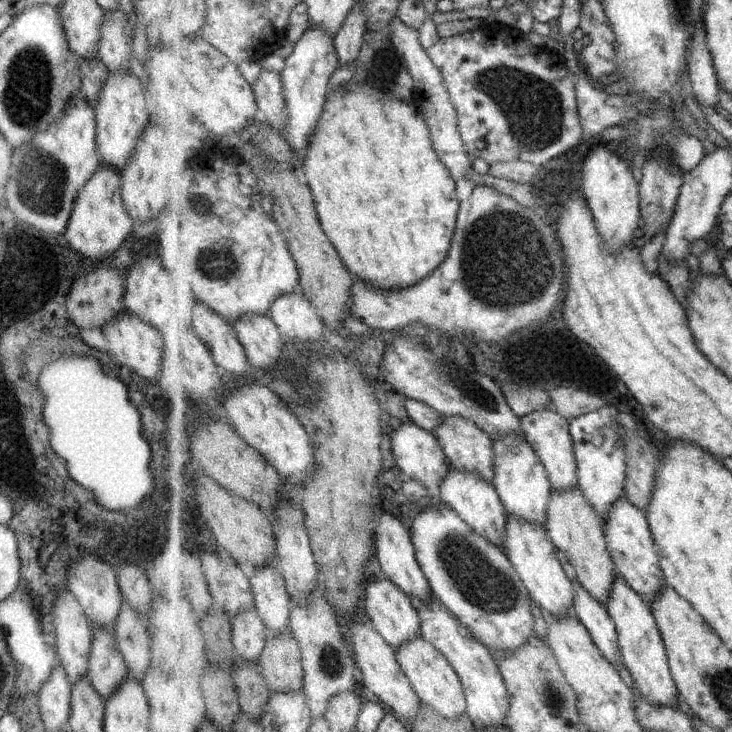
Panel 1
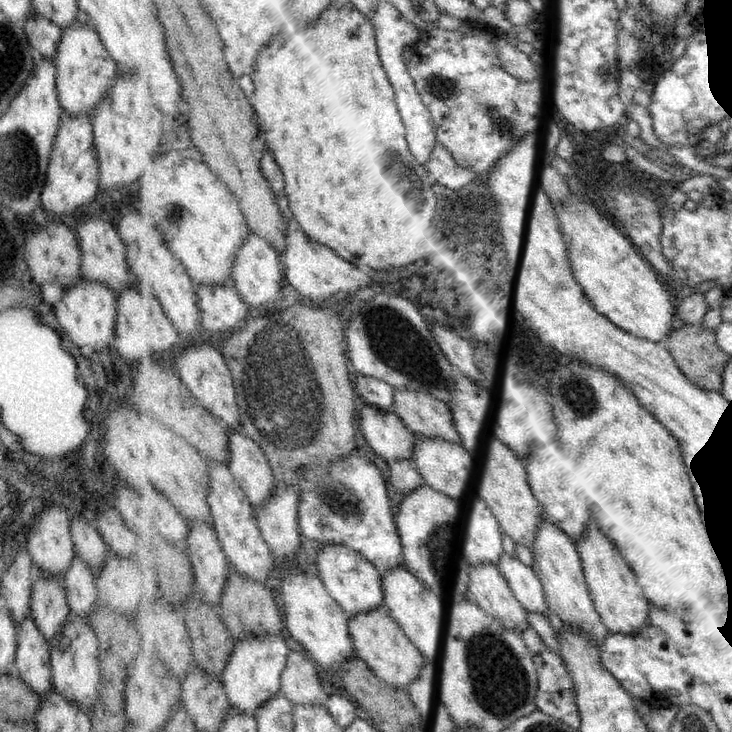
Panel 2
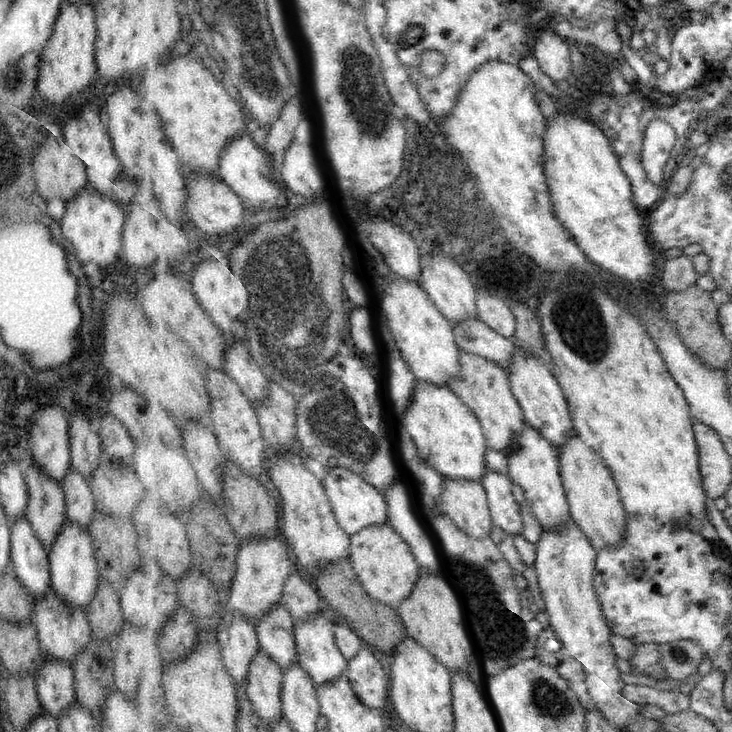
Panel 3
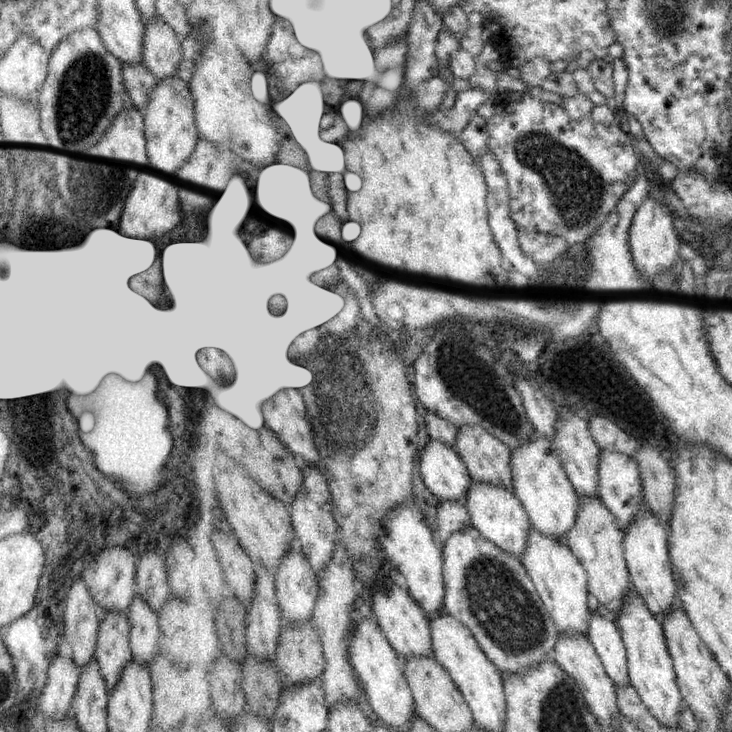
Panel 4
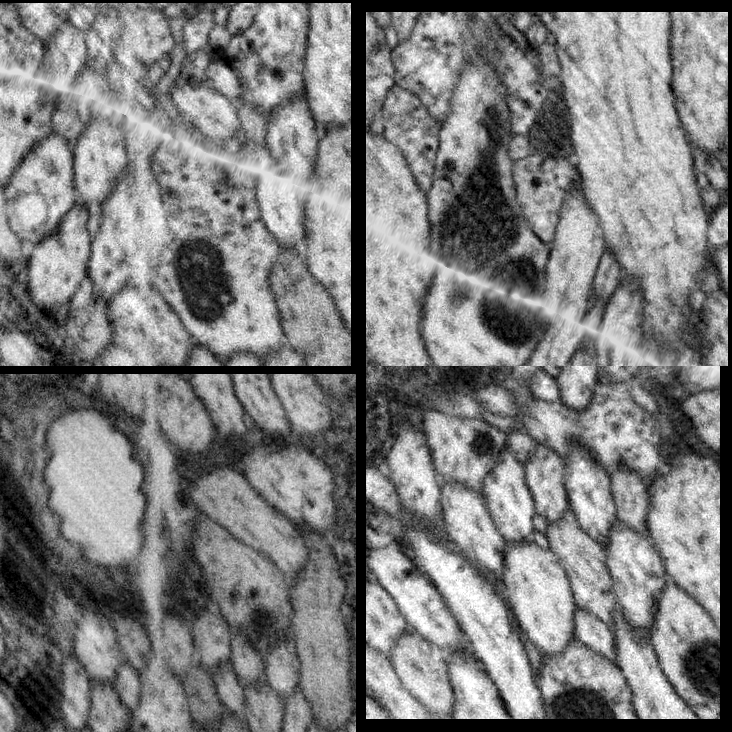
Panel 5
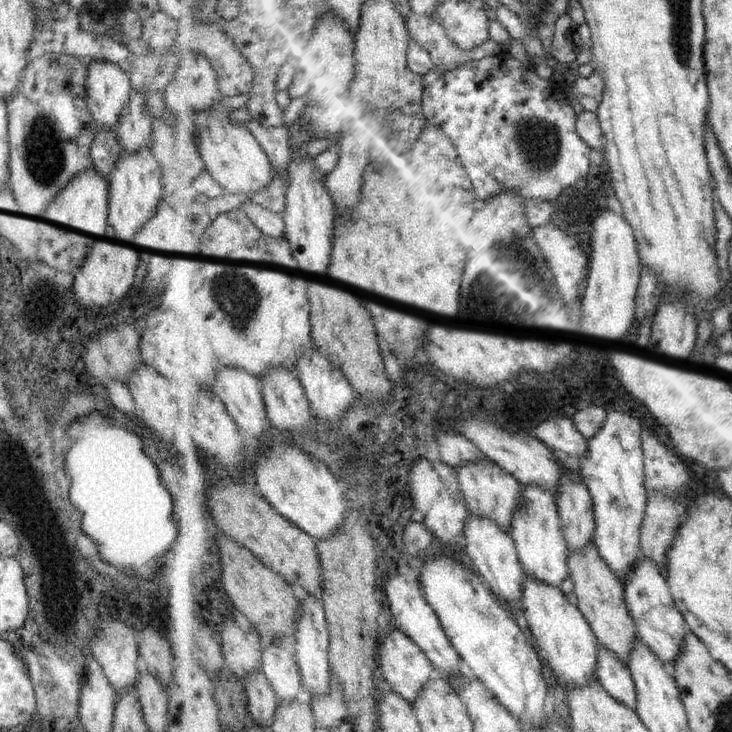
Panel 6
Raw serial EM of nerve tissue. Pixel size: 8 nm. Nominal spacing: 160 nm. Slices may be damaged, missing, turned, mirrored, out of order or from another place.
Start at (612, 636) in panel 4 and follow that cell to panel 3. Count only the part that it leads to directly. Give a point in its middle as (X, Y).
(506, 512)

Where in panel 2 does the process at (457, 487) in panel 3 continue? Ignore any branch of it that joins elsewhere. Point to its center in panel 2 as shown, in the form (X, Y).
(489, 586)

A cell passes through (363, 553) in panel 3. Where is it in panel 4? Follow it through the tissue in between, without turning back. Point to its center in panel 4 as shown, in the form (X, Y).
(439, 700)

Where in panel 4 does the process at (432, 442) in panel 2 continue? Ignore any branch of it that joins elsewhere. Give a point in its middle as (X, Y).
(500, 515)

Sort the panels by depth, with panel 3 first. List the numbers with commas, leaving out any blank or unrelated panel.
3, 2, 4, 1, 6, 5

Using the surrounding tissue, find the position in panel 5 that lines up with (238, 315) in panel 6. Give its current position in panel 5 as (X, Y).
(195, 272)

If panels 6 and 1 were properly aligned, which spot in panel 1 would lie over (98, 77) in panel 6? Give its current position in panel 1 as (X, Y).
(89, 36)

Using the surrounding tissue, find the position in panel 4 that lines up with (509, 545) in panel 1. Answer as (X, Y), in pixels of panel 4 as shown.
(532, 590)

